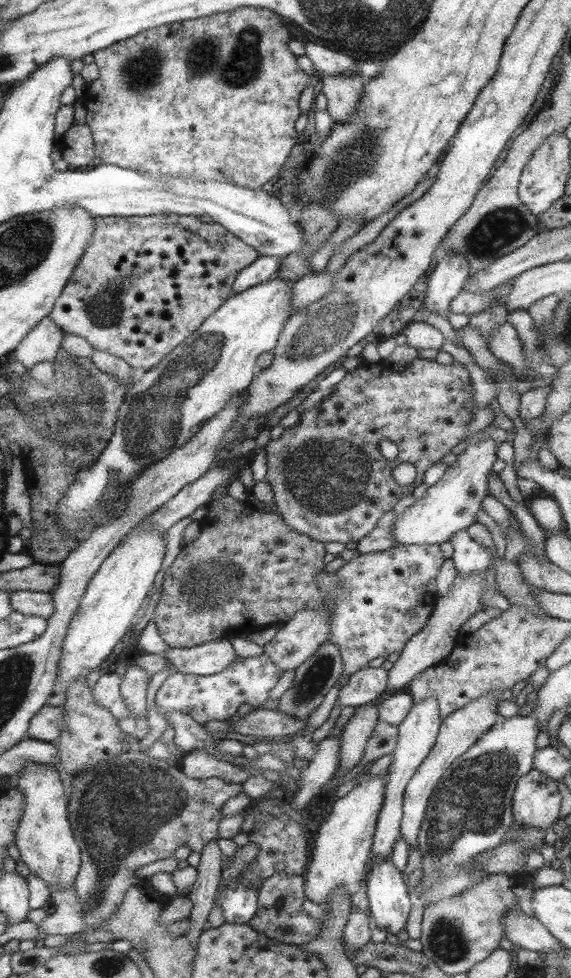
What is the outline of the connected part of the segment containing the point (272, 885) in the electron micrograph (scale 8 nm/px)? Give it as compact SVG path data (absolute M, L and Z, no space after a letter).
M275 873L261 881L257 892L259 894L259 908L249 925L253 930L263 933L270 940L281 943L305 945L313 940L320 930L320 919L311 918L303 909L304 903L304 878L302 875L289 876L285 873Z

